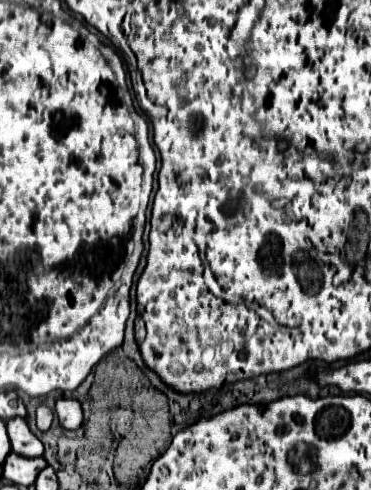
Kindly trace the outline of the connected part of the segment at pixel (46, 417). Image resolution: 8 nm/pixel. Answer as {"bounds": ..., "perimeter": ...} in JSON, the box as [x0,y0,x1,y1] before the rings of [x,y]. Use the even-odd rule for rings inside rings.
{"bounds":[36,406,54,432],"perimeter":[[[38,406],[38,410],[36,410],[36,422],[38,422],[38,428],[42,432],[46,432],[52,426],[52,420],[54,420],[52,410],[48,406]]]}

